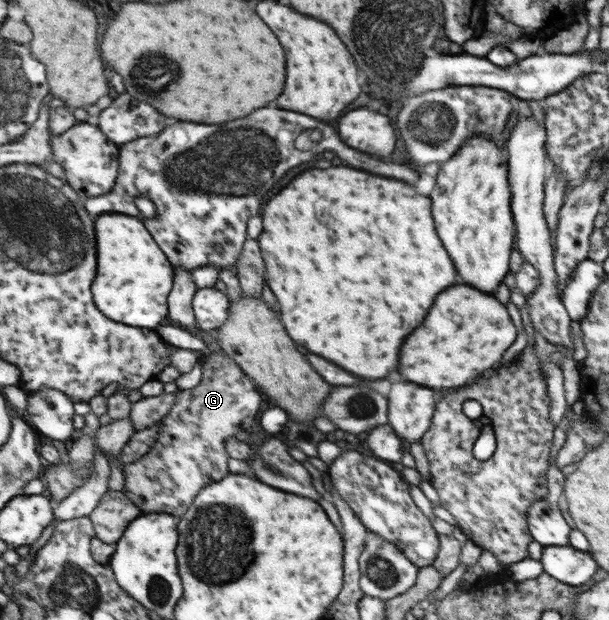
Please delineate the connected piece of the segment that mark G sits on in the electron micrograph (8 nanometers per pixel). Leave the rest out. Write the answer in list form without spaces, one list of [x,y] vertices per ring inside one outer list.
[[[206,351],[205,360],[202,363],[202,376],[199,384],[195,385],[191,389],[177,390],[175,394],[176,402],[174,403],[173,409],[167,414],[167,417],[164,417],[161,421],[162,429],[160,429],[159,440],[153,443],[151,450],[147,456],[139,459],[137,463],[125,465],[124,473],[124,492],[140,507],[140,510],[145,510],[145,512],[156,512],[156,513],[169,513],[173,516],[183,517],[183,513],[188,513],[191,508],[192,502],[195,500],[197,492],[200,491],[204,485],[213,484],[214,482],[220,481],[227,474],[227,455],[228,451],[226,449],[226,442],[233,435],[241,433],[241,431],[247,431],[249,425],[253,423],[257,411],[259,411],[259,391],[257,391],[255,382],[250,380],[243,371],[240,370],[240,367],[227,356],[223,356],[223,353],[219,352],[208,352]]]

